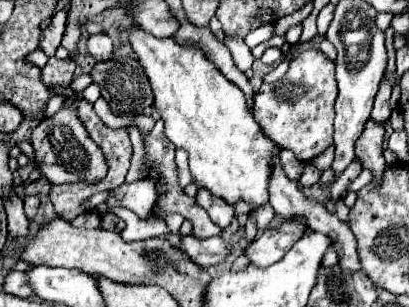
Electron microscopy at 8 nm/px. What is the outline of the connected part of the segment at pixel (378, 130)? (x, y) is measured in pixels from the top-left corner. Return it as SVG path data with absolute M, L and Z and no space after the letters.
M369 120L365 124L363 134L359 136L359 140L355 144L355 154L363 162L363 168L371 170L371 174L373 174L373 180L371 180L373 186L381 184L383 172L387 168L387 162L383 158L383 148L381 148L383 134L385 134L383 126L377 124L377 122L373 122L373 120Z

